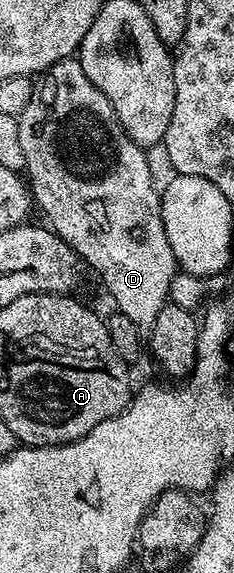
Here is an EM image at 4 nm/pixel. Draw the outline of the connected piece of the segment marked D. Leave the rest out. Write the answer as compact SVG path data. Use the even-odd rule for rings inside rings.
M70 57L60 60L52 67L48 68L34 80L35 92L33 97L29 97L29 105L25 105L23 112L19 114L19 128L21 129L21 149L25 152L25 179L29 184L29 190L33 196L33 203L36 208L43 210L43 215L51 230L57 232L68 245L74 249L76 255L84 264L87 263L99 274L101 282L107 286L107 291L111 294L114 306L133 325L137 325L139 330L150 332L153 321L157 321L157 313L167 306L171 294L171 282L177 273L177 264L173 257L173 249L169 249L169 237L165 237L165 225L161 217L161 195L151 184L151 163L147 160L148 152L144 148L138 147L125 133L125 129L119 123L117 113L113 113L113 105L109 105L109 97L85 77L85 69L81 69L78 58Z

